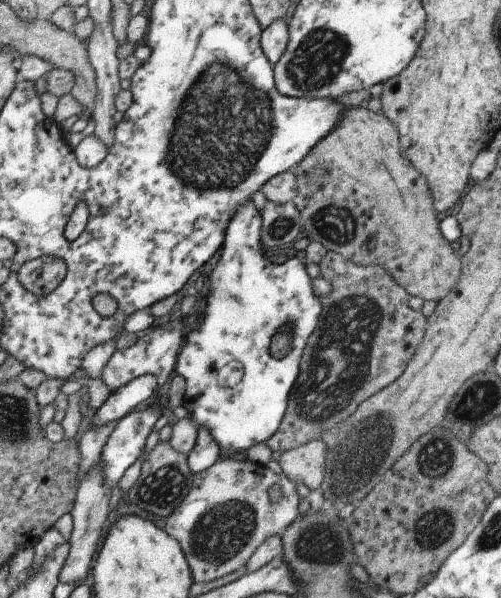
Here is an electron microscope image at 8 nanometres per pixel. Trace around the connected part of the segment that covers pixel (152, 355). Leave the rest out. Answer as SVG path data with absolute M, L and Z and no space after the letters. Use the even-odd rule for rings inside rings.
M154 329L147 335L138 338L138 341L131 347L117 350L107 362L103 370L103 375L101 376L104 384L106 384L110 390L110 394L115 392L120 386L124 386L124 384L128 384L128 382L132 382L134 378L144 376L144 374L153 374L156 376L158 385L162 386L162 384L168 380L168 376L174 372L177 365L178 354L182 352L187 338L187 331L179 332Z

